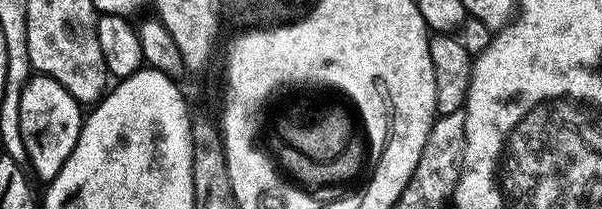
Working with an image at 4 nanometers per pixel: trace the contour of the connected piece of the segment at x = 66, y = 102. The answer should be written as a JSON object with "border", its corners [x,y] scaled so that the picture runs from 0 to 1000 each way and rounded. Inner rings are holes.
{"border":[[[66,359],[48,373],[33,459],[32,617],[50,751],[53,823],[63,828],[71,856],[70,871],[88,866],[91,837],[98,837],[105,780],[111,780],[111,761],[125,722],[136,574],[135,488],[115,450],[105,397],[91,397],[91,378]]]}

